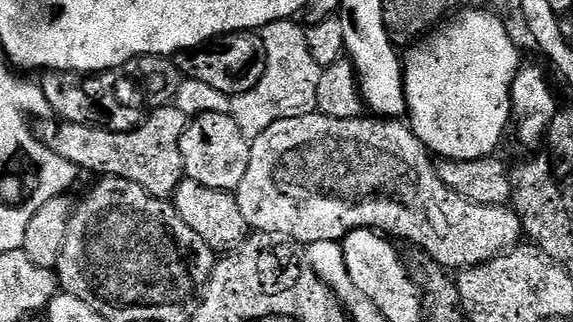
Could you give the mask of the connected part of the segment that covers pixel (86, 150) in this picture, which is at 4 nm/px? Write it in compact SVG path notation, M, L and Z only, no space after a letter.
M173 106L156 107L151 117L144 119L132 132L110 132L100 128L91 128L87 124L60 123L59 129L55 132L55 137L49 140L49 145L53 151L75 164L76 168L87 172L99 172L103 176L116 176L122 180L133 182L141 186L149 194L171 198L175 195L175 190L179 183L185 178L183 171L183 159L181 158L181 134L185 134L189 123L189 117L181 114Z

